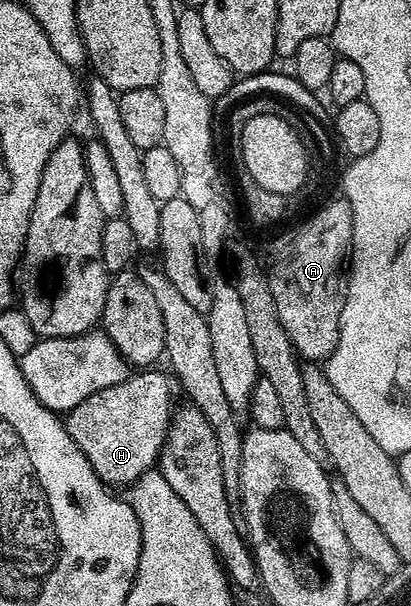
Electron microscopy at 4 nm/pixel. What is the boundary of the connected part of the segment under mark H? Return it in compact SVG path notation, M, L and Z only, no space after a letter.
M153 371L134 372L115 387L107 387L83 399L83 403L69 410L64 418L65 430L106 486L132 486L143 474L152 470L158 460L174 408L175 385L168 372L149 372Z

